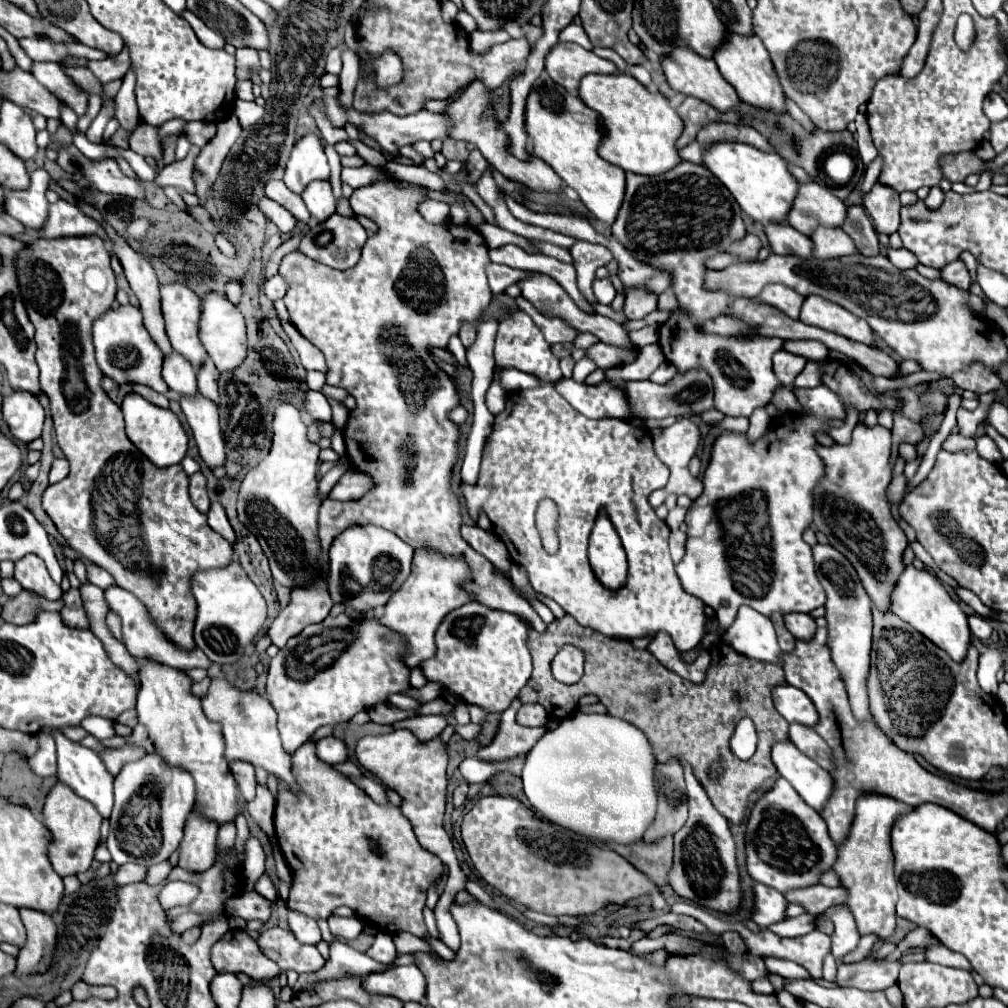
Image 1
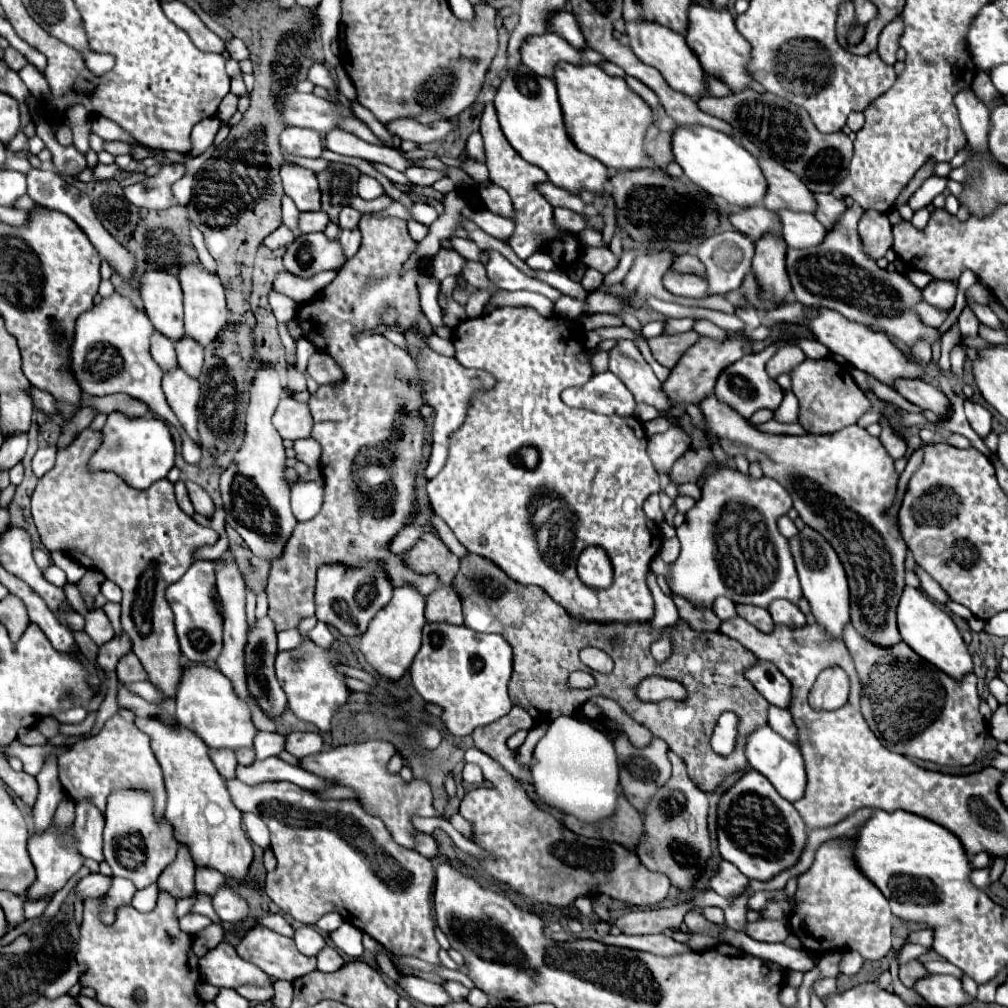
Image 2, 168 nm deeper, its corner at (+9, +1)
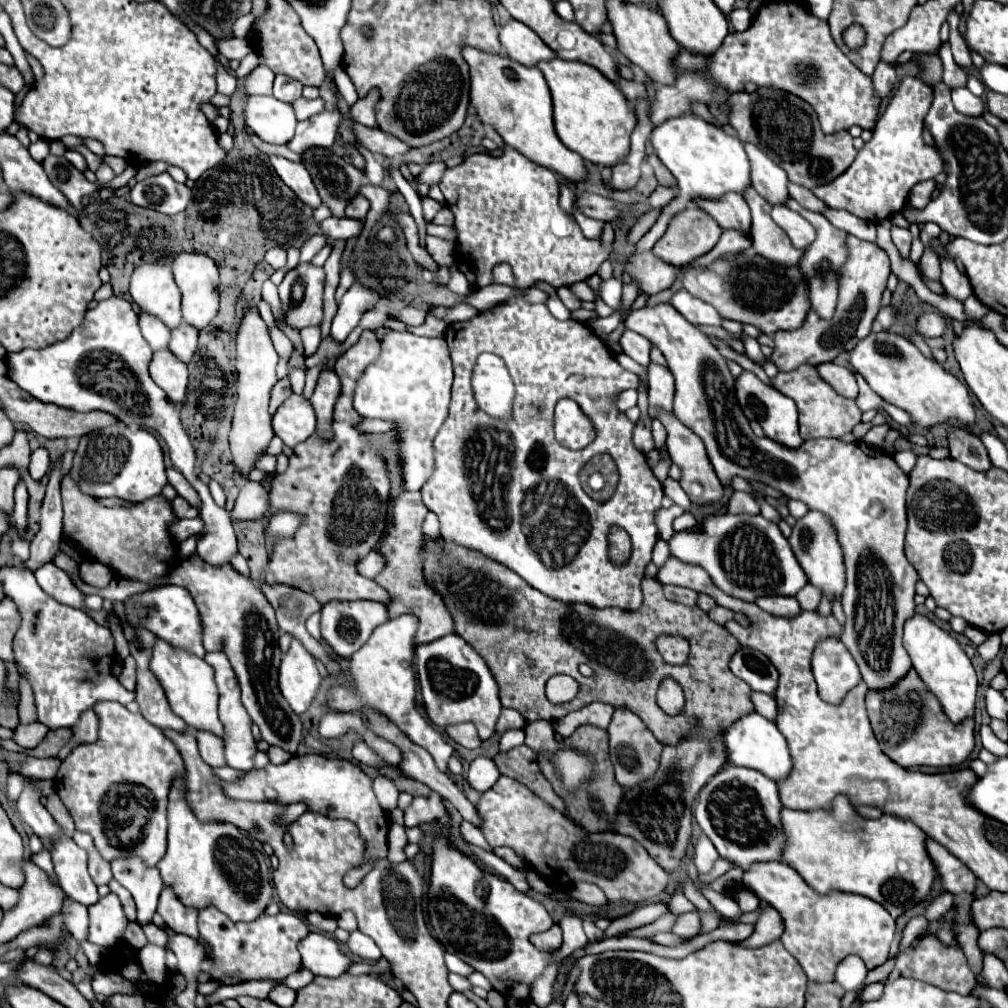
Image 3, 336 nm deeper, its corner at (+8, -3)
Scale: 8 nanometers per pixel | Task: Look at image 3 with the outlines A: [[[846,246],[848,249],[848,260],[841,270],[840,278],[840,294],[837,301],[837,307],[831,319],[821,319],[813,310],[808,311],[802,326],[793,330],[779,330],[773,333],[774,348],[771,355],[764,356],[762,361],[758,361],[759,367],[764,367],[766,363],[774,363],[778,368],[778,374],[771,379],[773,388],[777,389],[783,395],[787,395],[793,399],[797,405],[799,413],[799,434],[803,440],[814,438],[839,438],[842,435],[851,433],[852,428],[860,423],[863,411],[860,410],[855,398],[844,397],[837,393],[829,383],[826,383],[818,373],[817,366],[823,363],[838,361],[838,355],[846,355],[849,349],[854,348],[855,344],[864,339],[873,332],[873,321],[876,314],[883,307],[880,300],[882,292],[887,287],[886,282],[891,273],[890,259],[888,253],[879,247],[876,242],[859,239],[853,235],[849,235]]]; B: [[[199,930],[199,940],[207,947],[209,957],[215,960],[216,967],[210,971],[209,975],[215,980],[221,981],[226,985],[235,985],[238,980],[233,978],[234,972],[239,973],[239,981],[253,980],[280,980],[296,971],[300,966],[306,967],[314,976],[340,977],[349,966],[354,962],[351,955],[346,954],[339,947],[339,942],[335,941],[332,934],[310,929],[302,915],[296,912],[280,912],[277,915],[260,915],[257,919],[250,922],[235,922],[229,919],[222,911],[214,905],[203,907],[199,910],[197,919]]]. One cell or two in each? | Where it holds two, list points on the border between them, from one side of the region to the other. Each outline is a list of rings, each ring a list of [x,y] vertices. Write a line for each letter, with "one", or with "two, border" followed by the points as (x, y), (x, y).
A: two, border (816, 366), (804, 363), (792, 370), (778, 372)
B: two, border (310, 929), (296, 945), (301, 965)

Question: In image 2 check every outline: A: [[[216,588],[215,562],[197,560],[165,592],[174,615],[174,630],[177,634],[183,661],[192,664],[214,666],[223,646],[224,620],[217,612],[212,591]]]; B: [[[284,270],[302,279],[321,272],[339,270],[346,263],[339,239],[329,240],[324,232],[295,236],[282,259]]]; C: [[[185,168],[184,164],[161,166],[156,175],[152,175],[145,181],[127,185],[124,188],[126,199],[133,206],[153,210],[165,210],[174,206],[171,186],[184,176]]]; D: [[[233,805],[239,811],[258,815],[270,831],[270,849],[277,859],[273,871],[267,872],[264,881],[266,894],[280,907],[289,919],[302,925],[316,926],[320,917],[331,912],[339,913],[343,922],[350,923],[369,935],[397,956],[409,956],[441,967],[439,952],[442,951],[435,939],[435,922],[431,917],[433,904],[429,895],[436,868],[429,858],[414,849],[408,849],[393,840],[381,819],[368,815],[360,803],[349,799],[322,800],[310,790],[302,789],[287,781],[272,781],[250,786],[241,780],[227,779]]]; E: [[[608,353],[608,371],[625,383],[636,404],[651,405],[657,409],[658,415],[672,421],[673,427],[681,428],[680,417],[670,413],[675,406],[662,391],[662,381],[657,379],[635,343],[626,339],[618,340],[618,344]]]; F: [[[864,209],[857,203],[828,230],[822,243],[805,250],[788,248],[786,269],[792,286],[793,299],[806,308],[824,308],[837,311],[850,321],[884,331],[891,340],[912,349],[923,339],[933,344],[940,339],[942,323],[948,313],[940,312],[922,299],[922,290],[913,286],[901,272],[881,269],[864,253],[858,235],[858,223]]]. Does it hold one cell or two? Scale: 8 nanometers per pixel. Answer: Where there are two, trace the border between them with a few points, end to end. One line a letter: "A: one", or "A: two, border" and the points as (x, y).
A: one
B: one
C: one
D: one
E: one
F: two, border (922, 301), (913, 308), (914, 313), (927, 326), (937, 328)

